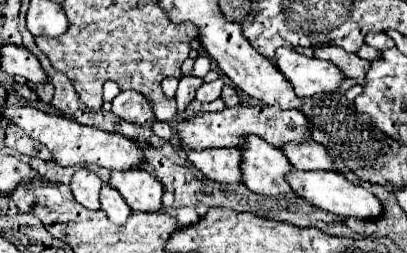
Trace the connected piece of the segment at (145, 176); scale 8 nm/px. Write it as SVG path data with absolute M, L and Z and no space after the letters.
M143 169L111 171L109 185L123 195L133 211L157 211L161 207L163 185Z

